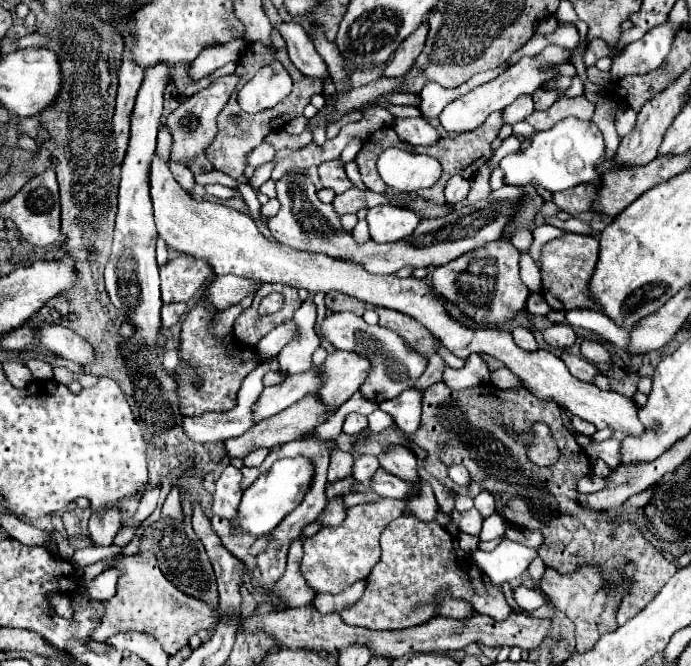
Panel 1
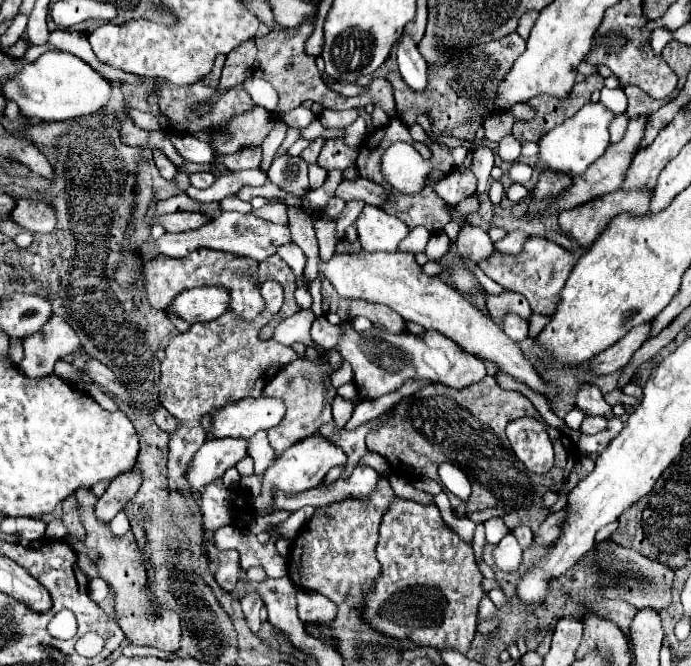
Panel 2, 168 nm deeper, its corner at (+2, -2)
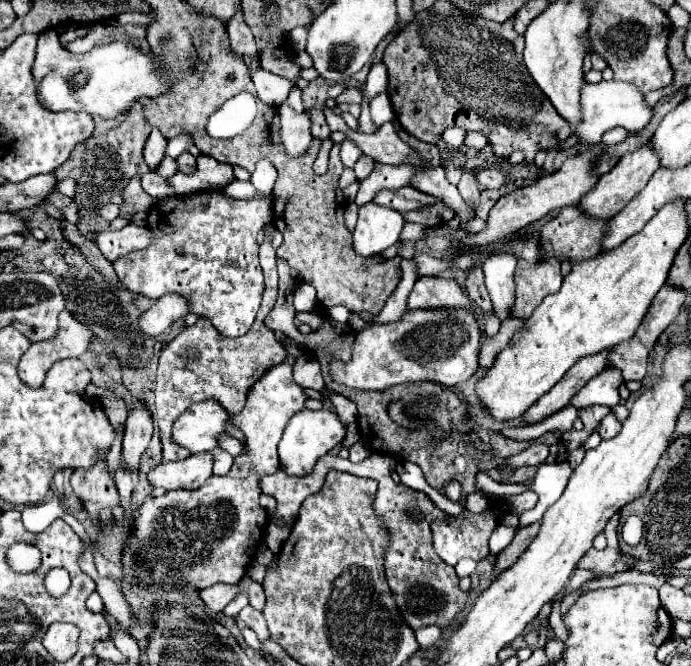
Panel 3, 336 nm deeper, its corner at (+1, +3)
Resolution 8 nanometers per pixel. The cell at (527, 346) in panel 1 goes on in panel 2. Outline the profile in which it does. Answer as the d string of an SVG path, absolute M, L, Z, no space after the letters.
M506 313L506 319L502 319L502 329L512 341L524 341L528 337L528 323L522 317L516 317L516 313Z

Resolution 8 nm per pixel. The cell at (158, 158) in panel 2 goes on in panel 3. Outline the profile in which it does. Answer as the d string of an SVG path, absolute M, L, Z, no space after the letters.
M153 130L145 144L145 150L143 150L145 162L151 170L155 170L161 164L161 160L165 158L165 148L167 148L167 140L163 138L163 134L159 130Z

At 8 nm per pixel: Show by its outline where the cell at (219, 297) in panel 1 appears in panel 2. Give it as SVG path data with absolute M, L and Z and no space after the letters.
M220 287L206 289L186 289L174 297L174 301L164 309L170 317L178 317L188 321L190 325L196 321L210 321L222 315L228 309L228 293Z

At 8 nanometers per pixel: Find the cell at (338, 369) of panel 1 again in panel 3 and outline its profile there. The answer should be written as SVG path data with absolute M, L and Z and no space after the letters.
M283 362L279 366L269 368L269 372L255 382L251 392L247 394L245 408L235 416L235 426L239 426L245 432L245 448L247 454L235 458L231 472L221 478L209 478L207 484L203 484L197 490L173 490L165 496L147 500L135 514L133 514L133 534L129 540L129 546L123 554L123 564L127 570L131 570L145 586L159 584L159 586L197 586L197 588L209 588L211 584L225 582L225 584L239 584L241 576L249 568L249 564L255 558L255 548L263 540L265 528L267 528L267 512L259 506L259 480L267 474L273 474L279 470L279 454L277 444L283 436L283 430L289 422L289 418L295 412L301 412L305 408L305 402L309 396L305 394L305 388L299 386L293 380L293 366Z

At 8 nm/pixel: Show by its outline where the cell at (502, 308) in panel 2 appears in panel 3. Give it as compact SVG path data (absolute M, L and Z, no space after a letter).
M475 266L475 268L469 272L465 292L467 292L467 296L477 304L477 308L479 308L481 312L485 312L485 314L491 314L491 312L493 312L491 302L489 302L489 294L487 294L487 288L485 288L485 282L483 282L481 266Z

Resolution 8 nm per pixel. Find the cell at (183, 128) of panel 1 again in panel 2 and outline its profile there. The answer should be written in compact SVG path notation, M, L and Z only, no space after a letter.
M254 39L244 41L242 45L234 47L230 55L226 55L226 63L220 77L220 87L228 89L238 83L244 83L252 75L252 65L256 59L256 43Z

